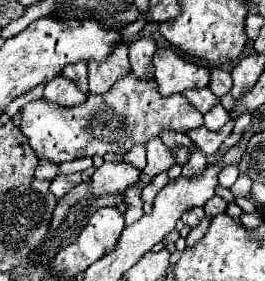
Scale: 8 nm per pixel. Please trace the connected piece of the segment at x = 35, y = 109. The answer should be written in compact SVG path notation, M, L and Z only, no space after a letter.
M127 74L125 78L117 80L115 86L107 92L107 94L89 94L87 100L81 106L73 106L73 108L61 108L61 106L53 106L49 102L35 100L23 106L23 120L21 120L21 130L23 134L29 138L31 148L35 150L39 160L47 160L47 162L71 162L75 158L93 158L93 156L105 156L107 152L113 154L127 154L135 144L147 144L153 138L159 138L165 130L173 130L173 132L189 132L195 128L203 126L203 114L199 114L199 110L195 110L195 106L191 106L187 102L187 98L183 94L173 94L173 96L161 96L155 80L139 80L131 74Z

